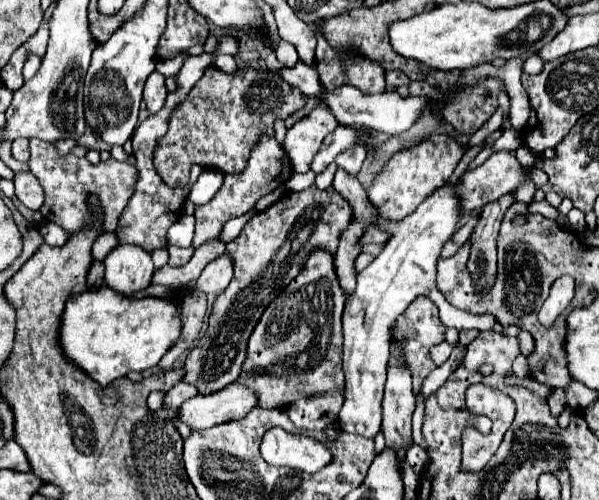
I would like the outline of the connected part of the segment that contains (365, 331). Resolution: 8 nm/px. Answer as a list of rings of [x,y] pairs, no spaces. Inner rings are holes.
[[[338,168],[338,172],[336,172],[336,176],[334,176],[334,188],[342,194],[342,196],[346,196],[346,200],[350,202],[350,206],[352,206],[352,210],[354,210],[354,218],[356,220],[366,220],[366,222],[370,222],[372,226],[376,226],[376,228],[380,228],[382,232],[386,232],[386,234],[390,234],[390,240],[386,242],[386,246],[384,246],[384,250],[380,252],[380,256],[376,256],[376,260],[370,264],[370,266],[366,266],[360,274],[358,274],[358,286],[356,286],[356,290],[346,298],[346,306],[344,306],[344,311],[342,315],[342,331],[343,331],[343,357],[342,367],[345,376],[345,390],[344,390],[344,403],[342,404],[342,410],[340,410],[340,414],[338,414],[338,422],[340,422],[340,428],[344,430],[344,432],[357,434],[364,436],[364,438],[374,438],[378,432],[380,432],[380,420],[382,420],[382,394],[384,394],[384,382],[386,382],[386,364],[388,364],[388,356],[390,356],[390,330],[394,330],[394,320],[408,308],[408,304],[416,298],[416,296],[420,296],[420,294],[424,294],[424,296],[428,296],[436,306],[438,306],[438,310],[440,310],[440,316],[442,316],[442,322],[446,324],[446,326],[454,326],[454,328],[458,328],[458,330],[466,330],[466,328],[476,328],[476,330],[492,330],[496,324],[498,324],[498,320],[494,320],[494,316],[490,316],[490,314],[468,314],[468,312],[462,312],[462,310],[458,310],[458,308],[454,308],[454,306],[450,306],[448,302],[446,302],[446,298],[444,298],[444,294],[438,290],[438,286],[436,286],[436,262],[438,262],[438,258],[440,258],[440,252],[442,252],[442,248],[444,248],[444,244],[452,238],[452,234],[458,230],[458,226],[460,226],[460,220],[462,220],[462,204],[460,204],[460,200],[458,200],[458,184],[460,184],[460,180],[456,182],[456,184],[444,184],[444,186],[440,186],[440,188],[436,188],[430,196],[426,196],[426,200],[416,208],[416,212],[414,214],[410,214],[408,218],[404,218],[404,220],[394,220],[394,222],[390,222],[390,220],[382,220],[380,216],[378,216],[378,210],[370,204],[370,200],[366,200],[366,190],[360,186],[360,182],[356,180],[356,178],[352,178],[352,176],[348,176],[342,168]]]

